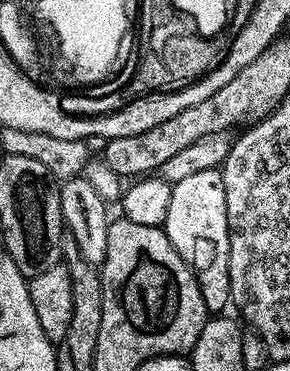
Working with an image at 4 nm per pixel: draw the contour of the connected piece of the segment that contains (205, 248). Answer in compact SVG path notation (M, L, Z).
M219 168L194 171L194 175L175 182L170 195L170 211L162 226L164 234L176 244L179 253L190 258L192 274L202 291L209 314L220 315L229 308L230 291L230 235L226 215L226 187Z

